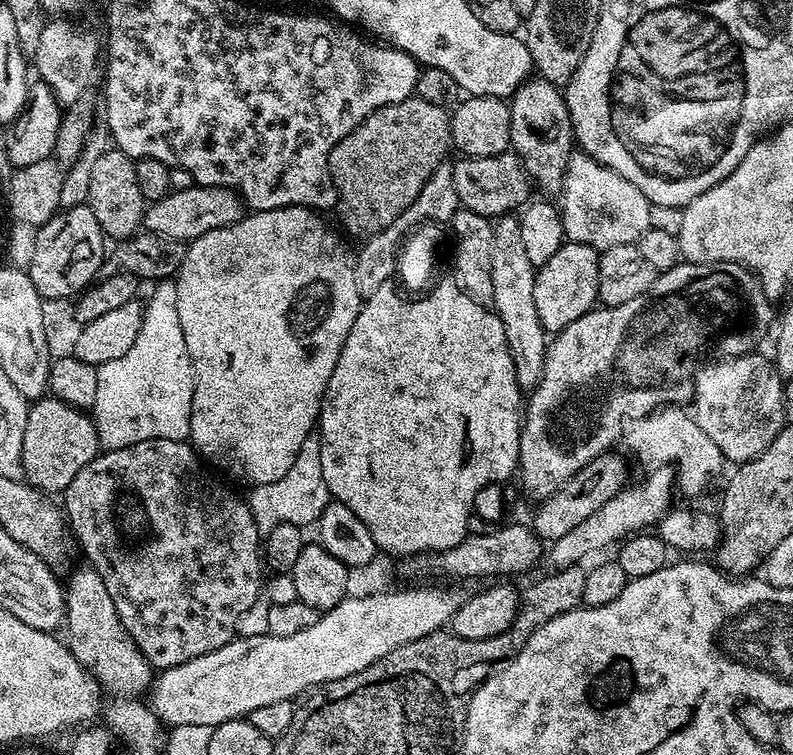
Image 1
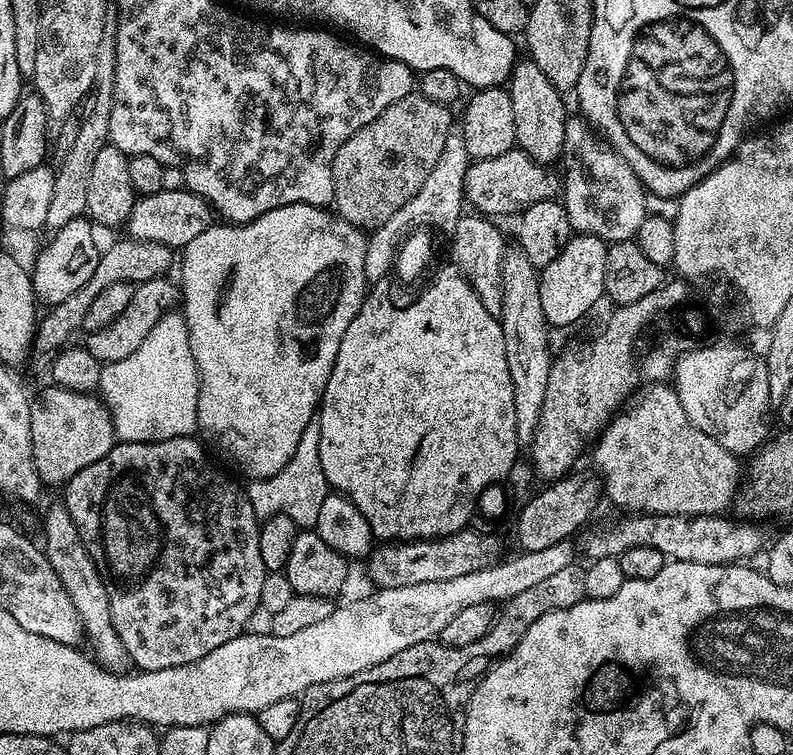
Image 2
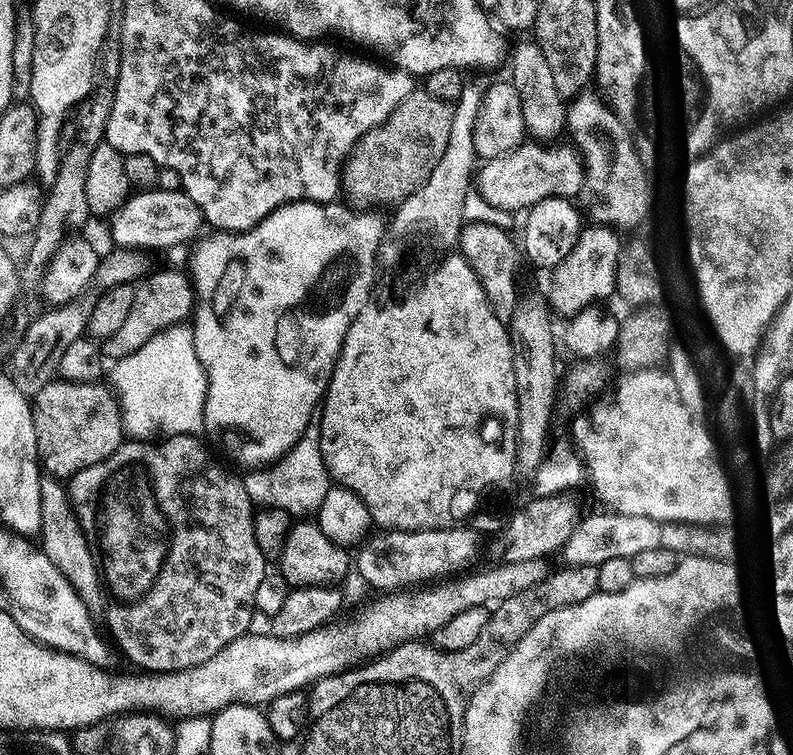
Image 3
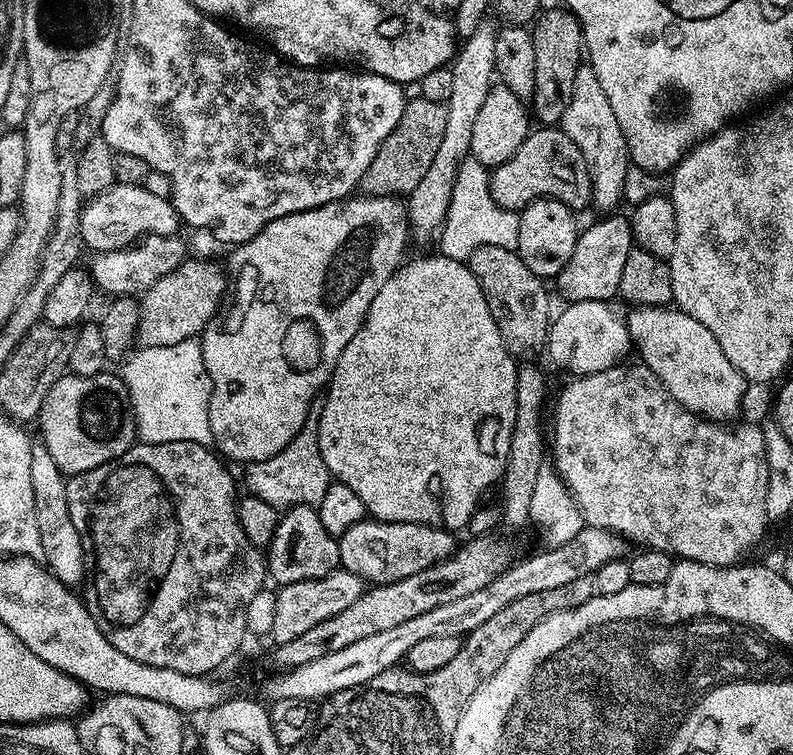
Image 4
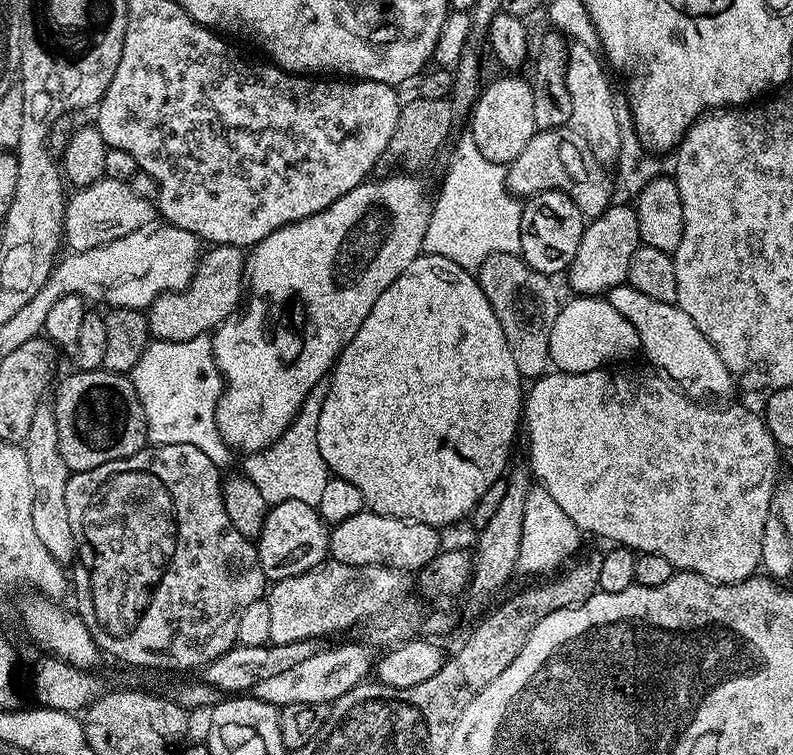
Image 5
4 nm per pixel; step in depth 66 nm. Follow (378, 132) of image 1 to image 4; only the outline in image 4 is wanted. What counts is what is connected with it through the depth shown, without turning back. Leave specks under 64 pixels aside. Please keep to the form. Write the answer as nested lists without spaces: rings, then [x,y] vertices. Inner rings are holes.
[[[423,98],[415,99],[409,99],[405,103],[404,113],[398,122],[398,126],[394,126],[394,130],[390,130],[390,134],[382,142],[378,154],[374,154],[374,160],[370,162],[370,166],[366,166],[364,177],[360,179],[360,188],[367,195],[394,196],[397,198],[407,197],[408,193],[414,190],[414,186],[418,186],[418,182],[422,182],[426,169],[434,159],[434,153],[438,151],[438,146],[442,142],[442,137],[446,131],[448,105],[430,102]]]

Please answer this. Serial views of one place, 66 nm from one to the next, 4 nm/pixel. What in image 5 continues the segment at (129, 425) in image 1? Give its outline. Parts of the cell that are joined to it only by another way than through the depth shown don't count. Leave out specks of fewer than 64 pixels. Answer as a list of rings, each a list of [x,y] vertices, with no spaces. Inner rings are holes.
[[[208,336],[190,338],[186,342],[153,339],[142,354],[142,358],[138,358],[138,362],[133,366],[130,379],[142,402],[142,410],[146,414],[148,438],[153,445],[198,446],[198,450],[202,450],[202,454],[206,454],[210,462],[218,466],[223,465],[223,460],[230,456],[230,449],[218,434],[216,407],[218,398],[224,392],[224,379],[220,377],[220,371],[212,353],[212,342]]]

